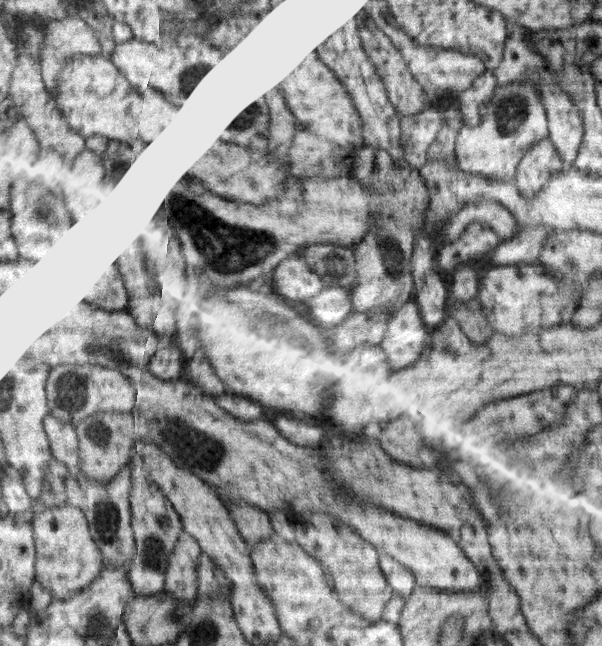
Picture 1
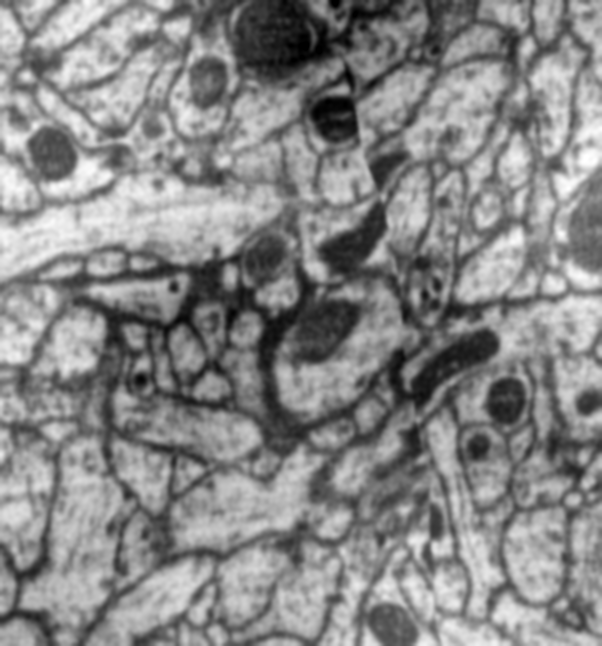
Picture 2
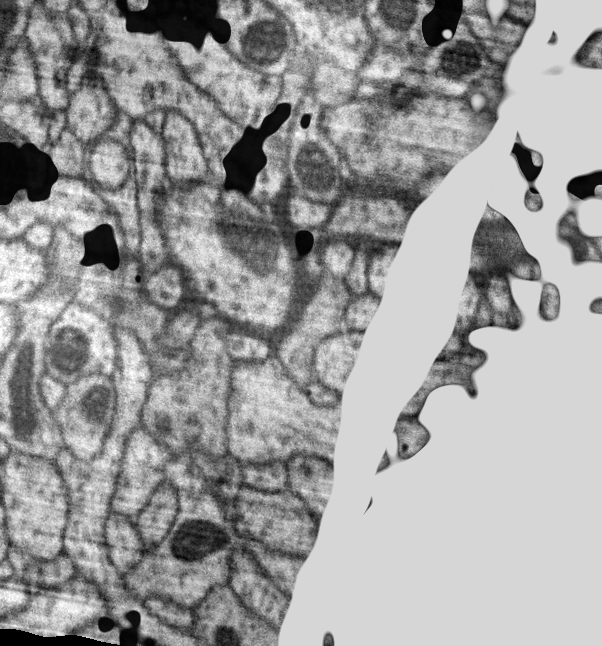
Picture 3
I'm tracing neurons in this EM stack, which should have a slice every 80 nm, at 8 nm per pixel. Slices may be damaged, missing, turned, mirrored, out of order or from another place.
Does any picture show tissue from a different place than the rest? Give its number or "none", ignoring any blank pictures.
none

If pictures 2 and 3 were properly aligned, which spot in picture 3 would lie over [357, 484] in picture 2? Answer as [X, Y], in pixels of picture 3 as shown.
[226, 404]

